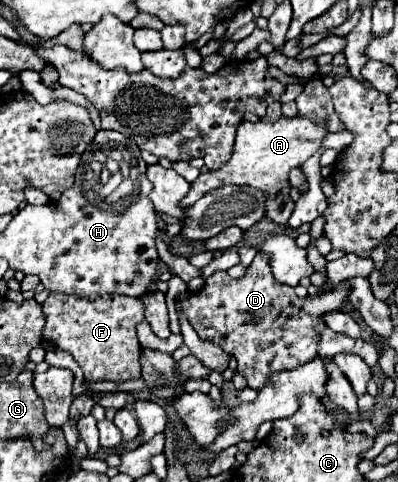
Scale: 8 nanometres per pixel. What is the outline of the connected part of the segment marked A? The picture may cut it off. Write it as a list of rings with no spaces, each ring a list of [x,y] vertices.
[[[299,114],[293,118],[281,116],[275,122],[257,122],[257,124],[243,122],[243,124],[239,124],[239,130],[237,130],[231,160],[215,172],[199,174],[199,178],[191,184],[191,190],[183,198],[181,204],[183,204],[183,208],[189,208],[205,192],[219,188],[219,186],[225,186],[225,184],[249,184],[249,186],[261,188],[269,194],[265,216],[269,220],[273,220],[275,224],[287,224],[287,220],[295,208],[295,202],[289,196],[289,190],[291,190],[289,172],[295,166],[301,166],[315,152],[319,152],[327,134],[329,134],[327,120],[317,122],[317,120],[311,120],[307,116],[299,116]]]

